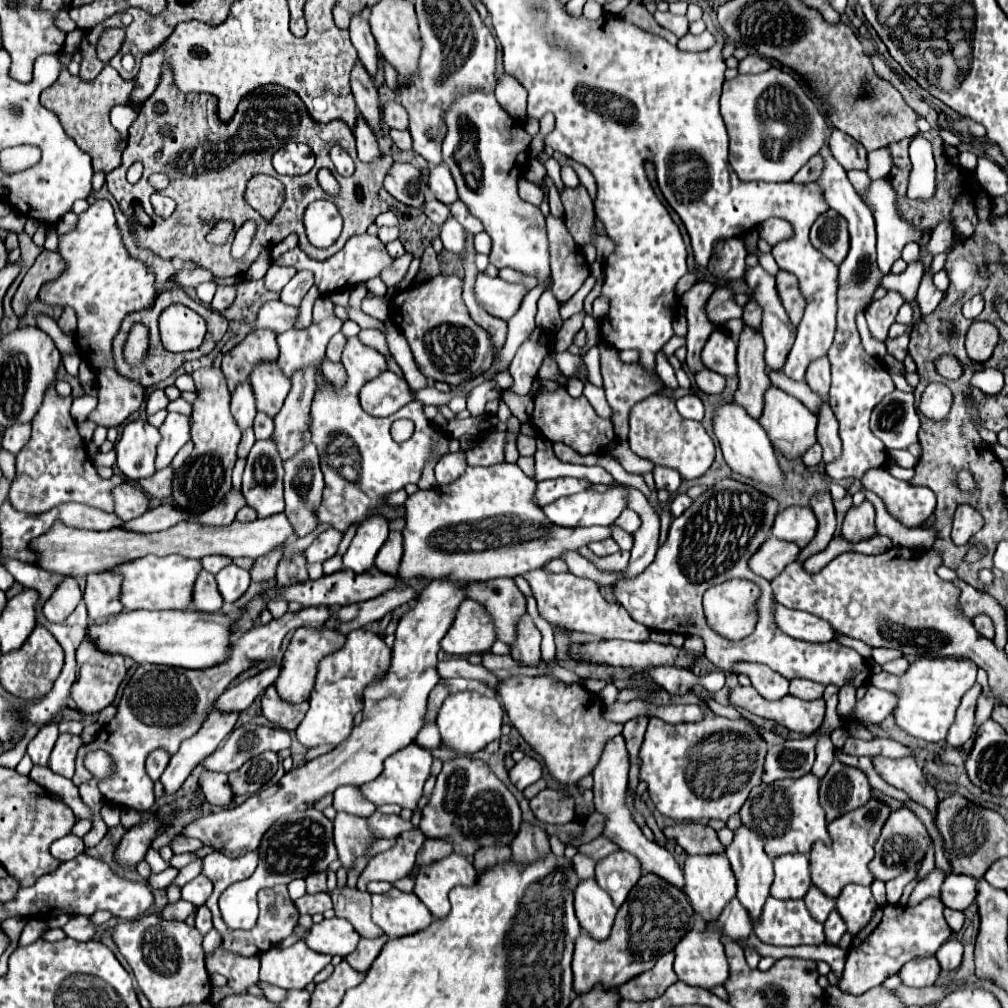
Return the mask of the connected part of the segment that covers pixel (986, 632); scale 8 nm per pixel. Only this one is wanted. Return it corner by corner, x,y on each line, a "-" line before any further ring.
981,614
979,618
973,620
973,624
975,624
975,630
977,630
981,636
985,636
985,638
989,638
989,640
993,638
995,632
993,632
993,622
991,622
989,616
983,616
983,614

